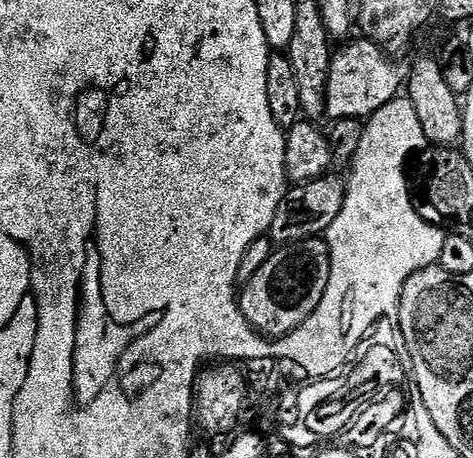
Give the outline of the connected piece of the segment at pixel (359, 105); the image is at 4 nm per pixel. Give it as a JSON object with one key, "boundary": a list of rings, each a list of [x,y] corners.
{"boundary":[[[363,37],[357,38],[357,43],[348,43],[344,48],[337,50],[332,57],[332,64],[328,66],[328,82],[324,85],[322,102],[329,120],[337,119],[359,119],[367,120],[368,116],[374,114],[382,105],[386,105],[391,99],[401,94],[406,83],[406,75],[396,63],[391,63],[389,56],[377,45]]]}

